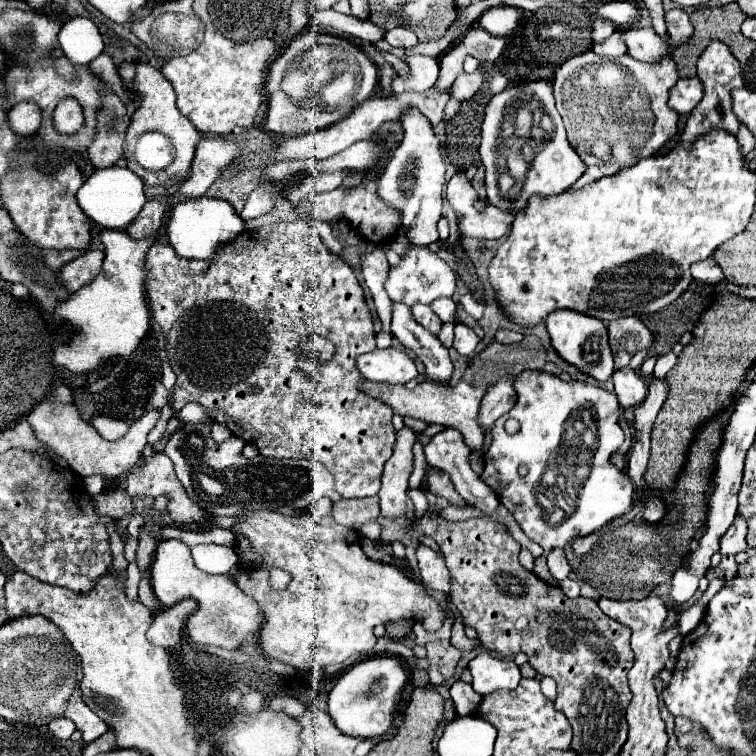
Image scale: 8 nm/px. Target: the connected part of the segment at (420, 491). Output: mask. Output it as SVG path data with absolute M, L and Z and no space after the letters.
M421 484L421 486L417 486L417 488L409 488L409 490L407 490L407 496L413 500L413 504L415 504L415 512L417 512L417 514L425 512L425 510L427 510L427 506L429 506L425 492L427 492L427 490L425 490L425 484Z

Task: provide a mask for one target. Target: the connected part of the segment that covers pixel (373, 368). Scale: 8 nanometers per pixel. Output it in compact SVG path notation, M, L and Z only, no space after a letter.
M385 348L361 354L357 360L359 372L371 382L407 384L417 376L415 360L401 348Z

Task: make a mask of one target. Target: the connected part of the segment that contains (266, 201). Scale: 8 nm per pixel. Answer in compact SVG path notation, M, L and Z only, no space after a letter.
M257 188L245 202L245 208L241 210L241 218L249 220L249 218L257 218L265 212L269 212L273 208L273 200L269 196L269 192L265 188Z

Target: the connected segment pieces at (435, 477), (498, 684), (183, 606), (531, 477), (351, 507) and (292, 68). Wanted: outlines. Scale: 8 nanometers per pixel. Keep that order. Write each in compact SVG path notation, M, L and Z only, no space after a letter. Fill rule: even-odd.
M429 468L425 480L427 480L427 488L429 488L431 492L435 492L435 494L447 498L449 502L463 502L463 500L459 498L457 490L453 488L451 480L449 480L449 474L445 474L445 472L437 472L437 470Z
M483 650L471 662L471 676L473 676L473 690L481 696L499 688L515 688L519 684L521 674L519 666L511 660L501 660Z
M183 600L177 606L159 612L147 630L147 640L151 644L173 650L181 642L183 624L191 610L195 610L193 600Z
M543 370L521 372L515 378L513 388L517 392L517 402L495 422L491 430L491 444L485 454L481 478L497 492L501 504L513 512L527 538L537 542L545 552L553 548L565 548L575 538L597 532L611 520L629 512L633 502L633 482L615 466L611 466L611 456L625 440L619 426L621 404L617 394L587 382L565 382L557 374ZM509 418L515 418L521 424L521 430L513 436L505 434L503 430L503 424ZM519 466L527 466L529 472L521 476Z
M353 498L353 500L339 500L333 504L333 518L347 526L359 530L367 522L379 520L379 498Z
M325 32L301 34L289 42L283 54L277 56L269 68L265 82L269 110L263 132L299 136L327 128L347 118L355 106L369 100L377 82L377 64L347 38Z

